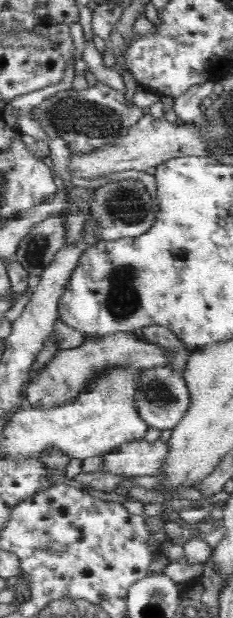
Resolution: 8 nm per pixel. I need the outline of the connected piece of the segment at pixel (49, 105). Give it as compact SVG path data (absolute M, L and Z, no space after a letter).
M96 80L86 90L60 90L54 96L46 98L40 104L32 108L34 120L45 134L45 140L59 138L66 143L67 150L71 154L90 154L94 150L100 150L109 144L118 142L122 136L126 136L131 126L134 126L143 114L143 109L130 104L128 108L124 93L102 84Z

